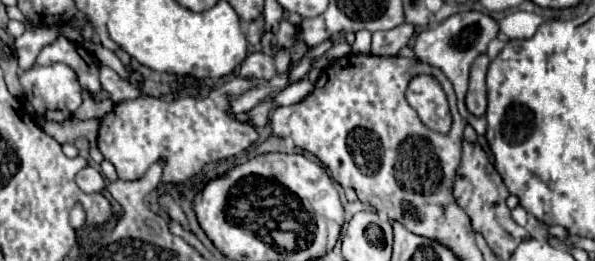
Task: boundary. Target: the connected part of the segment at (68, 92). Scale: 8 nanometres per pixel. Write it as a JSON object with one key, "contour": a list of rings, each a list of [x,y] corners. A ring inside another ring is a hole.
{"contour":[[[66,64],[52,66],[32,66],[20,74],[20,84],[24,88],[26,100],[32,104],[34,112],[50,122],[64,122],[72,118],[74,110],[82,104],[82,88],[78,84],[76,72]]]}

